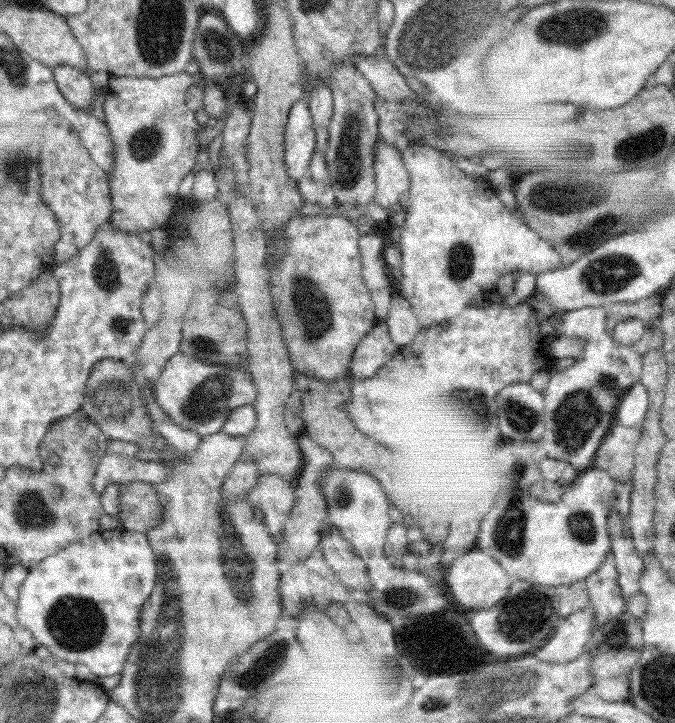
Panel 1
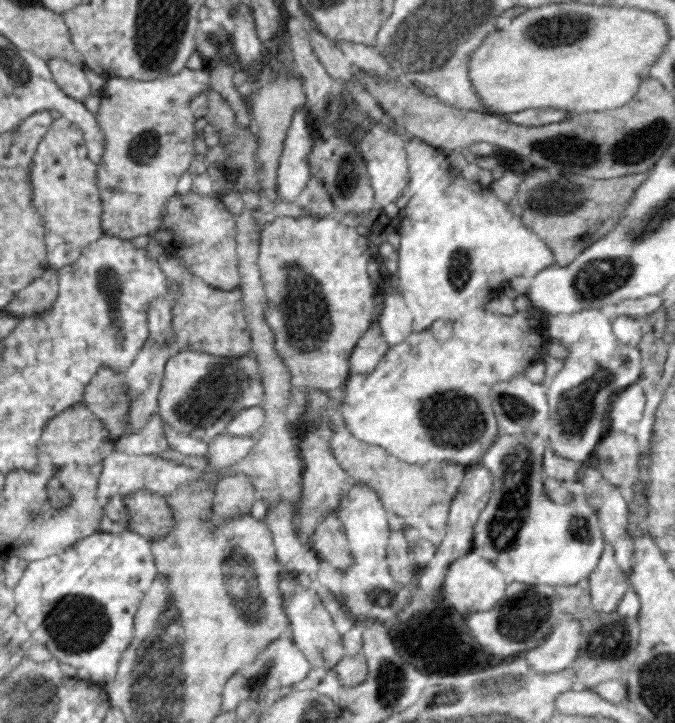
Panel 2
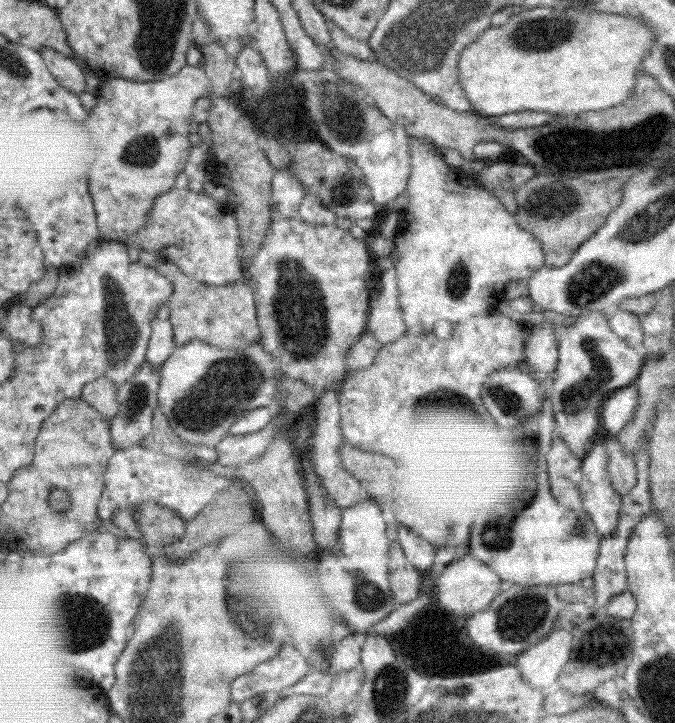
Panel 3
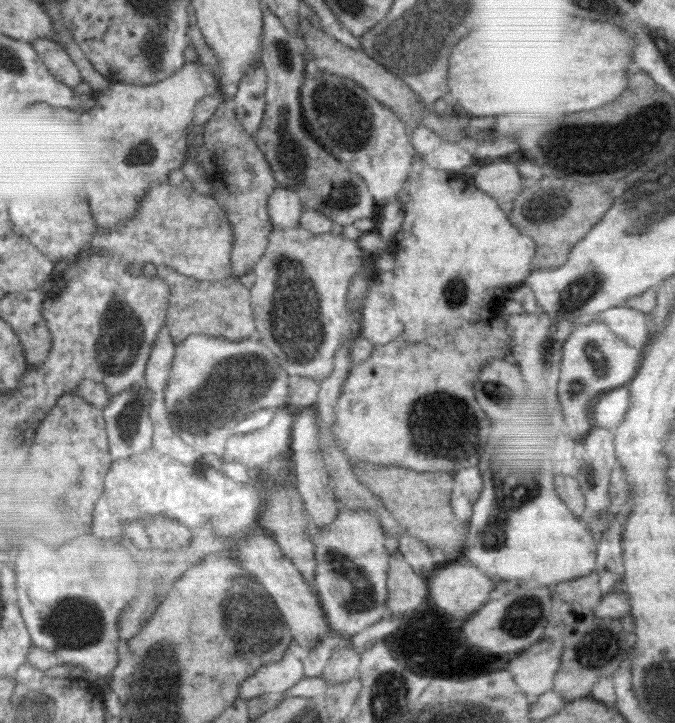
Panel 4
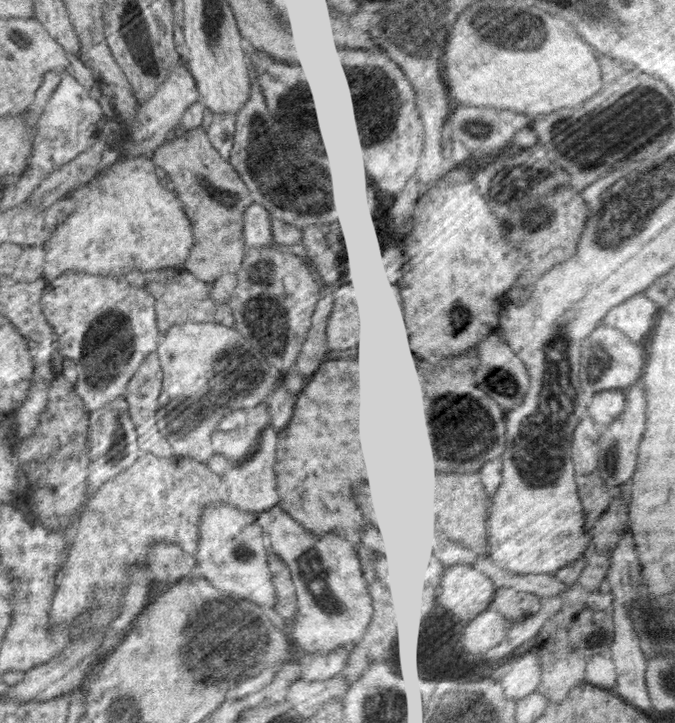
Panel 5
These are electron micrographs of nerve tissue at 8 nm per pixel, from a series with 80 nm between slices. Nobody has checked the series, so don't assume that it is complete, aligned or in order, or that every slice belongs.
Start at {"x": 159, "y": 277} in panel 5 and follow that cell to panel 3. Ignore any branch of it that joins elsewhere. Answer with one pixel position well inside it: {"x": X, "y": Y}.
{"x": 226, "y": 317}

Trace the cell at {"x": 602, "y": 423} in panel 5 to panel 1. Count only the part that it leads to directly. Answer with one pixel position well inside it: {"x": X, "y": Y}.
{"x": 631, "y": 411}

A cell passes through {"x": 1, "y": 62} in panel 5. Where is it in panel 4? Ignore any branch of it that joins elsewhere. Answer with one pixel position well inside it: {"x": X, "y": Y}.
{"x": 0, "y": 80}

